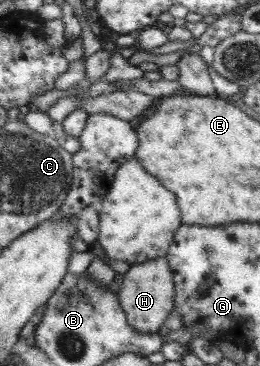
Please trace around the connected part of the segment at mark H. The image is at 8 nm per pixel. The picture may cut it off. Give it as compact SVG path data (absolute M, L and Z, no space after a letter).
M165 257L131 264L123 275L117 299L126 314L127 321L139 333L158 334L169 313L174 307L175 282L172 277L169 261Z

